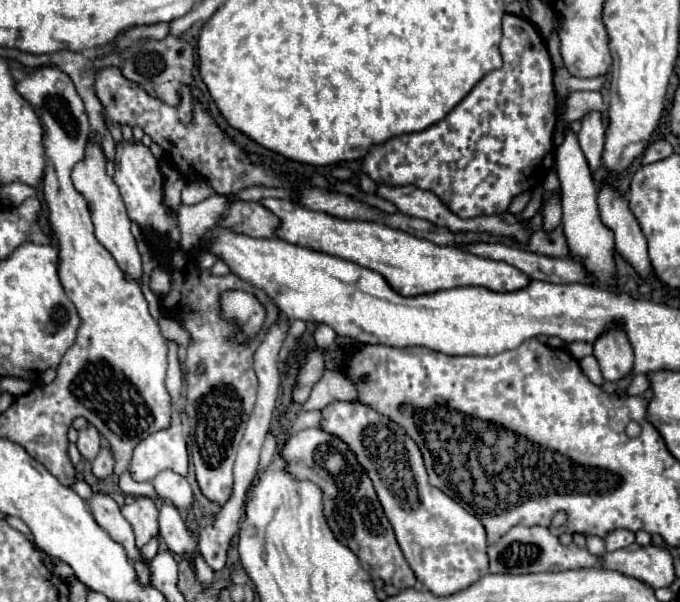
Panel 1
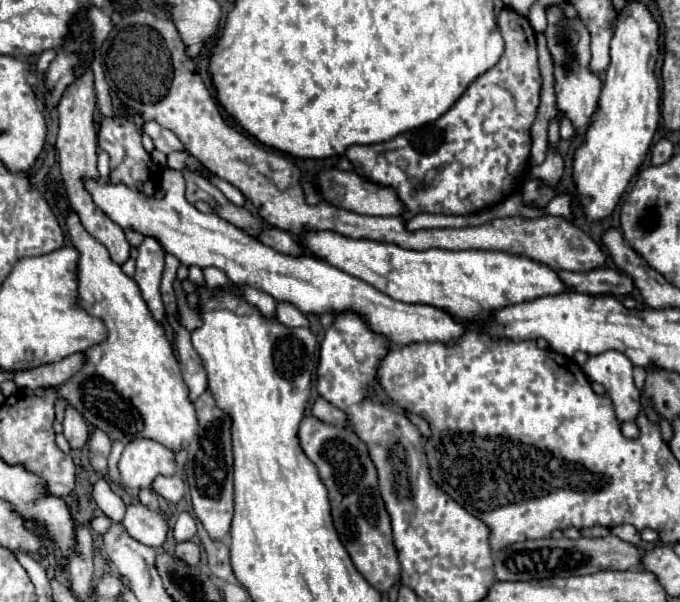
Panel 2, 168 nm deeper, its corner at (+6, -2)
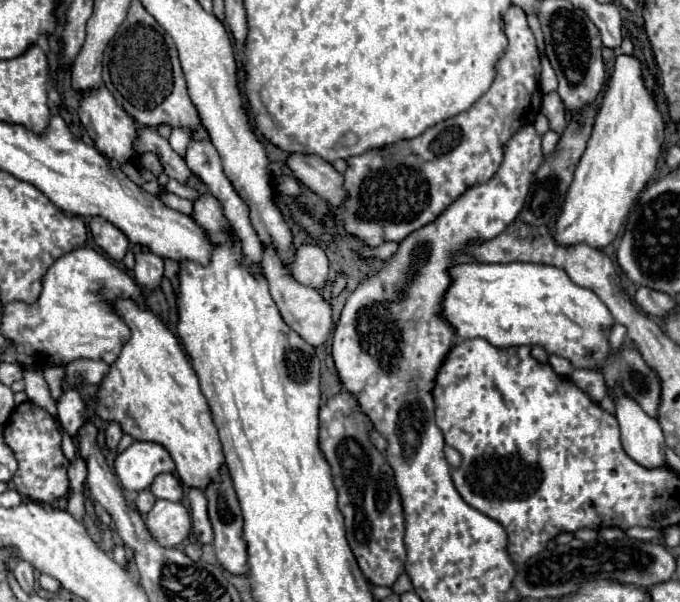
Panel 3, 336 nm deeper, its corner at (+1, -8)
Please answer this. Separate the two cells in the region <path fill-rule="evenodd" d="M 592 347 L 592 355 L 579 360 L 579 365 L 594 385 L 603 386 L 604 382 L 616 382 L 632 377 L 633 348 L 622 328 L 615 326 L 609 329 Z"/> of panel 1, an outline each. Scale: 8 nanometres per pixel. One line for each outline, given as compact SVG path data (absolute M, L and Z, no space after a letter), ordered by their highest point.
M615 326L592 344L593 353L605 382L616 382L632 377L633 348L622 328Z
M589 355L583 357L583 359L579 360L579 365L581 366L581 370L585 373L585 376L597 386L603 386L605 379L601 374L600 367L597 363L597 359L595 359L594 355Z

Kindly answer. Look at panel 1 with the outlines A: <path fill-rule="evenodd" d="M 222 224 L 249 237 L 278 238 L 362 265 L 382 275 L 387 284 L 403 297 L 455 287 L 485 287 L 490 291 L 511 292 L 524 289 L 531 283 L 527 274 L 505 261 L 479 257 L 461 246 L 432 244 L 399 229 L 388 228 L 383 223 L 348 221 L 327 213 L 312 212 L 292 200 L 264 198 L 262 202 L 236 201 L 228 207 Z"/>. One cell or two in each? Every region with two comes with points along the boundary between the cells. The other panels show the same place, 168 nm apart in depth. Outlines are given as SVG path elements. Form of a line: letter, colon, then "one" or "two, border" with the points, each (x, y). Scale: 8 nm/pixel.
A: two, border (262, 202), (280, 221), (275, 232), (277, 237)

